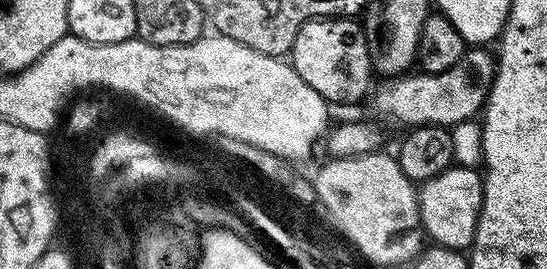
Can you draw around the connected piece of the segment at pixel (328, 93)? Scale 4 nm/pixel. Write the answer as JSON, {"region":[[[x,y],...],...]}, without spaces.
{"region":[[[353,17],[307,21],[303,29],[299,29],[299,37],[295,37],[291,65],[299,73],[299,77],[303,77],[303,81],[307,81],[307,85],[311,85],[311,89],[315,89],[315,93],[319,93],[319,97],[323,97],[330,105],[357,103],[365,94],[366,98],[375,79],[365,28]]]}

